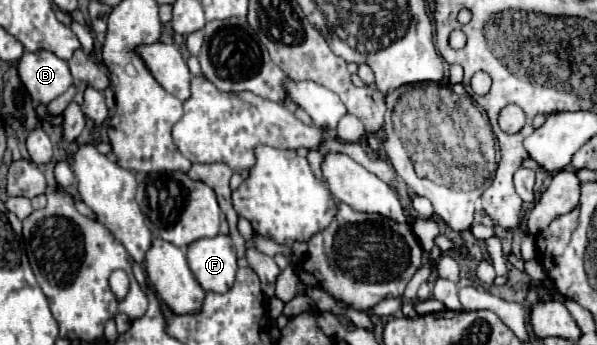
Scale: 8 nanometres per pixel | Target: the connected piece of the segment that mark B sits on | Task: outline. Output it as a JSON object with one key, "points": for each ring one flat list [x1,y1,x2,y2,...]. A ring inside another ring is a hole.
{"points":[[24,52,16,66,24,88,36,104,48,104,72,86,68,62,52,52]]}

